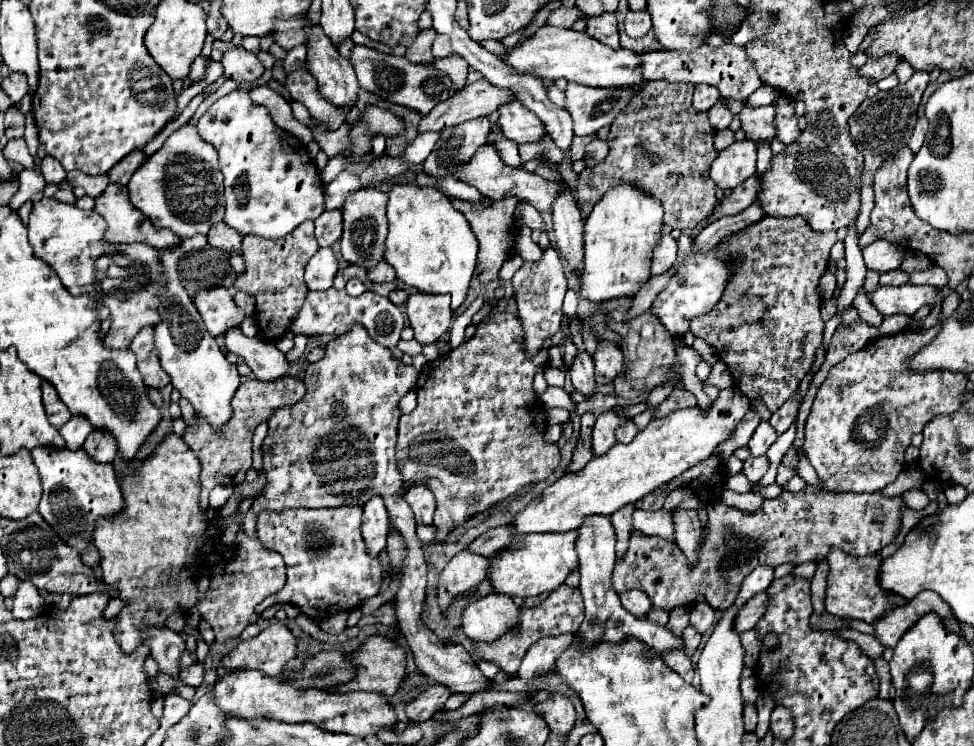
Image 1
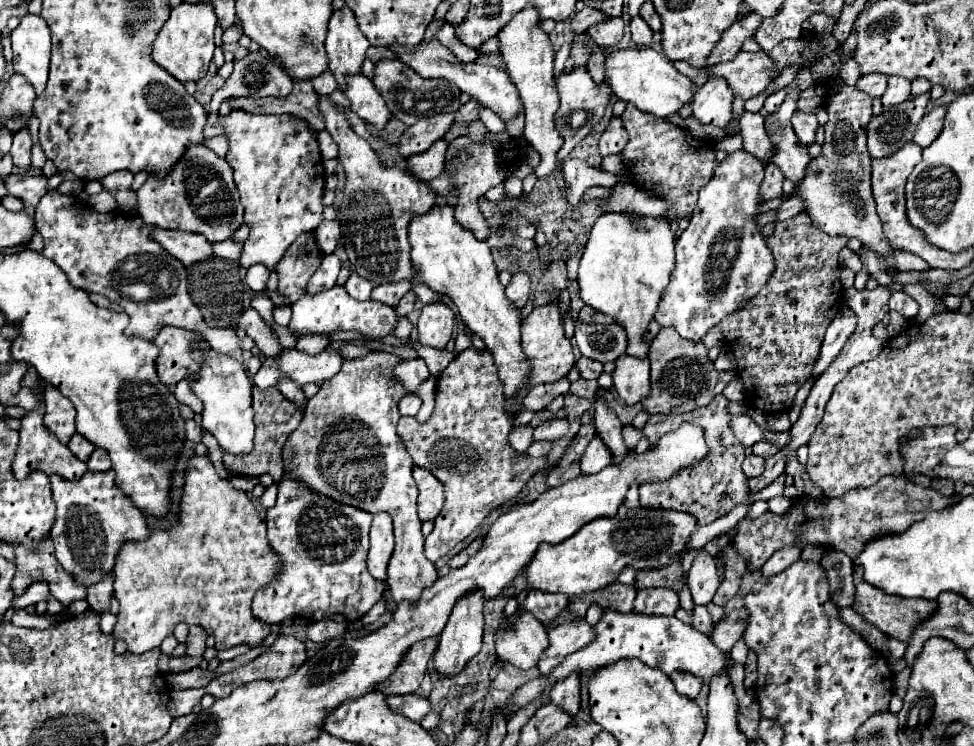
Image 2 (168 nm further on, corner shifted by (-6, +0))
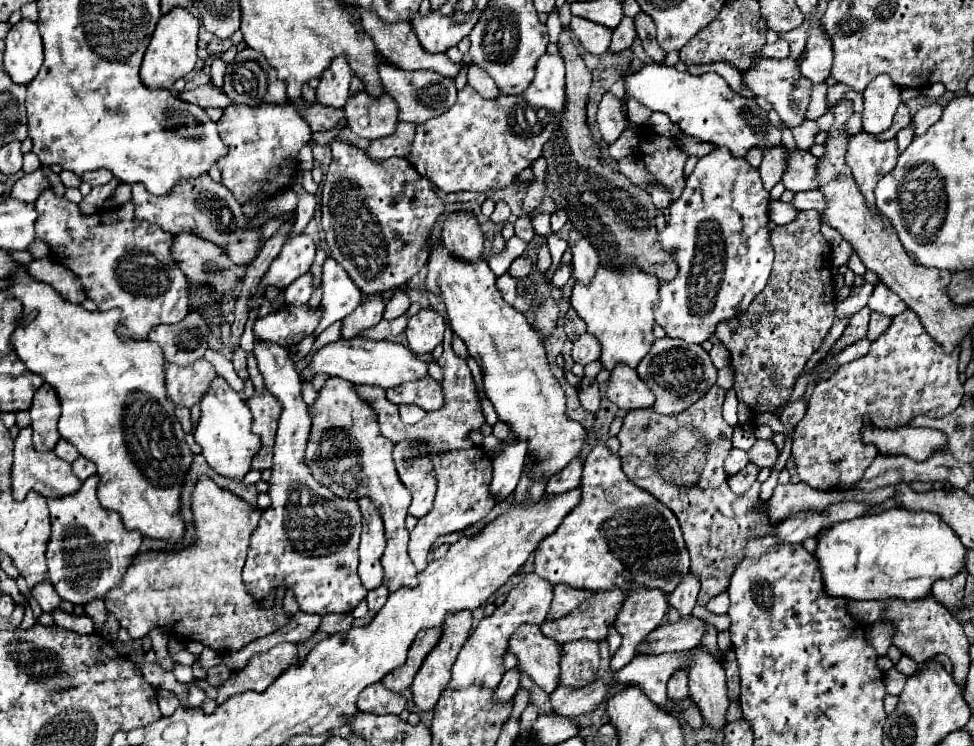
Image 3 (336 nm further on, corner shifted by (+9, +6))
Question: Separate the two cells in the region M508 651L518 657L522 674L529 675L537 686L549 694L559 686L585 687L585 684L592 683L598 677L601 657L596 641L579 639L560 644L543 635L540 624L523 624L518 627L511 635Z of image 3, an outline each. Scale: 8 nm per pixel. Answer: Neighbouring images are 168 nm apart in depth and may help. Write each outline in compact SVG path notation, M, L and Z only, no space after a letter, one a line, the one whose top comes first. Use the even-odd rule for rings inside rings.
M523 624L513 632L508 651L518 657L522 674L529 675L546 693L553 693L561 680L562 644L543 635L540 624Z
M579 639L562 644L560 686L585 687L598 677L601 660L596 641Z

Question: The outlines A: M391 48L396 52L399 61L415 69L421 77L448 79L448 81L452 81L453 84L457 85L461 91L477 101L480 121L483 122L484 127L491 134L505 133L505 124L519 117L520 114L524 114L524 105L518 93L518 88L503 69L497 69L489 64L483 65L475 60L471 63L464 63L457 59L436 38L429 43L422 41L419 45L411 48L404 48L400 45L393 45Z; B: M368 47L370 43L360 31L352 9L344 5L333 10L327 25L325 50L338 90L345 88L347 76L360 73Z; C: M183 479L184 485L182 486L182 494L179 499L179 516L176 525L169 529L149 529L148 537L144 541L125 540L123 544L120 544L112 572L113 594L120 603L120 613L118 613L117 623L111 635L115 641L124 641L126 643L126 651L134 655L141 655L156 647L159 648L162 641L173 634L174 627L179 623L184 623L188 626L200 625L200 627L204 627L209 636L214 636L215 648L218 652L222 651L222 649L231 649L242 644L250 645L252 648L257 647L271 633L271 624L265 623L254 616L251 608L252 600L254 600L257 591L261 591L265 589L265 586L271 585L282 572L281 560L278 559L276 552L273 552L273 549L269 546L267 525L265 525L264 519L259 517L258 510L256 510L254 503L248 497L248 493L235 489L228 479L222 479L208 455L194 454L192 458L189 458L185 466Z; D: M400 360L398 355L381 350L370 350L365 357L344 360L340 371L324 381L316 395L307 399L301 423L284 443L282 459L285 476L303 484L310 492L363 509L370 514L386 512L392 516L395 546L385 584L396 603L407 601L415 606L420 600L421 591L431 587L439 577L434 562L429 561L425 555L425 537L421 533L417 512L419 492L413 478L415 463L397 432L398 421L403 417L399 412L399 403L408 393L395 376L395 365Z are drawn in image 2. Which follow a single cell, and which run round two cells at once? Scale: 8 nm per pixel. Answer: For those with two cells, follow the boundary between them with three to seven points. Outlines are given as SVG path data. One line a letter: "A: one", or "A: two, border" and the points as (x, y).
A: two, border (477, 102), (487, 106), (504, 124)
B: one
C: one
D: one

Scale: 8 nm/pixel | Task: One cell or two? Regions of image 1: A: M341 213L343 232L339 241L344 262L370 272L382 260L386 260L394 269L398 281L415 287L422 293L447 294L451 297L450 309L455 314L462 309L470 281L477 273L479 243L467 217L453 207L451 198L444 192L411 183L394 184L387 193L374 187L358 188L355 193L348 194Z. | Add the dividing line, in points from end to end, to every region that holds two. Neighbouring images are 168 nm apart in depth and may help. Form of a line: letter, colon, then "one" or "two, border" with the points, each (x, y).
A: two, border (387, 192), (386, 218), (388, 232), (384, 244), (385, 259)

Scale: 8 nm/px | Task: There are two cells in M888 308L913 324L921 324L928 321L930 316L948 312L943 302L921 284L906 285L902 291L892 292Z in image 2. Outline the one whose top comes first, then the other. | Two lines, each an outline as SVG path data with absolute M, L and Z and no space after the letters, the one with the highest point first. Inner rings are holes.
M910 284L903 287L903 290L915 298L919 305L918 314L916 318L911 319L910 323L921 324L928 321L930 316L948 312L943 302L931 295L924 285Z
M902 291L892 292L890 300L888 303L889 310L894 310L897 313L900 313L907 321L916 318L919 310L919 305L915 298Z

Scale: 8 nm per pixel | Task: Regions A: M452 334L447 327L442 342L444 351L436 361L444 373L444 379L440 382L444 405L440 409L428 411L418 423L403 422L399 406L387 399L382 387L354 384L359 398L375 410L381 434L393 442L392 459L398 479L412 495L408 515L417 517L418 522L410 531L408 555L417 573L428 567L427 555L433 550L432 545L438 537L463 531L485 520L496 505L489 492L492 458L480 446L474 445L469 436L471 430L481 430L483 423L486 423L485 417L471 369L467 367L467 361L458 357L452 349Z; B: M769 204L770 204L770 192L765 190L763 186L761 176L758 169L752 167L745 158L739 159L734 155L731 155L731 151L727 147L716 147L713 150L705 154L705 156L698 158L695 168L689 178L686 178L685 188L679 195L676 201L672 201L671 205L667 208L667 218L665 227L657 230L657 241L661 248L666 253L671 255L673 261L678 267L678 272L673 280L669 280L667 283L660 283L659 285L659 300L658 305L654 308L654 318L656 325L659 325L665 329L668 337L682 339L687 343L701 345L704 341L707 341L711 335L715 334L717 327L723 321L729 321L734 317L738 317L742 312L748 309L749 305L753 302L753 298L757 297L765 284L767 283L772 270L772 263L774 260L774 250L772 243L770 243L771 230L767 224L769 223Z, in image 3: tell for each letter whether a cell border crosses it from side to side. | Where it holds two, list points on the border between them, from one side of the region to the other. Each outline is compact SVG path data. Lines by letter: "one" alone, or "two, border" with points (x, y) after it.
A: two, border (393, 443), (413, 439), (430, 449), (437, 487), (431, 508), (418, 518)
B: one

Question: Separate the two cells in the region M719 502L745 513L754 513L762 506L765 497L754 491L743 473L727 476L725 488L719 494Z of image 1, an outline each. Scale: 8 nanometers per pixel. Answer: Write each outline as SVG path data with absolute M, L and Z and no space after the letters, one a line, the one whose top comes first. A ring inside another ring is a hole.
M743 473L726 477L725 489L729 489L731 492L745 494L749 492L750 488L751 485Z
M723 488L721 494L719 494L718 501L745 513L754 513L762 506L765 497L755 492L752 488L745 494L734 493L729 491L729 489Z

